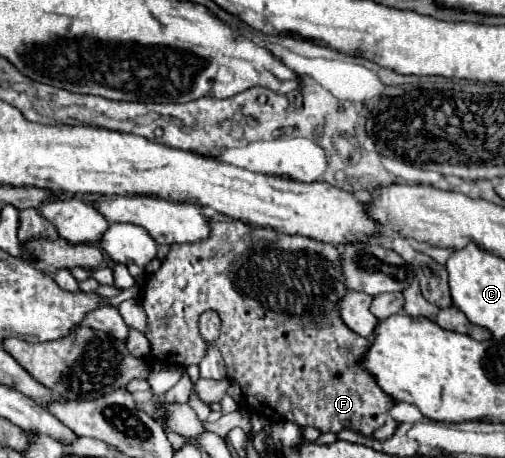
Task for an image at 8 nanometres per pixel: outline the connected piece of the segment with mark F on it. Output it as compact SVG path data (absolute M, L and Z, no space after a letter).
M242 221L212 223L210 239L204 239L202 243L194 243L194 245L180 245L180 243L170 245L170 253L168 253L166 261L162 263L158 275L148 279L146 285L144 285L142 303L144 303L146 315L148 315L146 337L152 343L150 359L152 361L154 359L162 361L164 365L180 365L180 367L188 367L188 365L194 365L194 363L198 365L204 359L206 351L208 351L208 343L198 331L198 317L200 317L202 311L214 309L214 311L218 311L218 315L222 319L222 329L220 329L220 335L216 339L216 347L220 349L220 353L222 353L222 357L226 361L228 377L232 377L234 381L240 383L244 399L246 399L246 403L248 403L252 413L260 415L262 419L268 419L268 421L286 419L286 421L294 421L294 423L302 423L302 425L312 425L312 427L320 429L322 433L328 433L328 431L340 433L342 429L352 429L352 431L358 431L364 437L386 441L386 439L390 439L394 435L394 431L398 427L398 421L394 421L390 417L390 413L388 413L394 407L394 399L390 395L386 395L378 387L376 379L362 367L362 357L368 353L372 341L360 337L354 331L350 331L350 327L346 327L346 323L342 321L342 315L340 315L340 309L338 309L338 301L346 295L346 291L348 291L348 287L344 283L342 253L340 253L338 247L322 243L322 241L316 241L316 239L308 239L308 237L302 237L302 235L286 235L286 233L274 231L270 227L250 227L250 225L242 223Z

